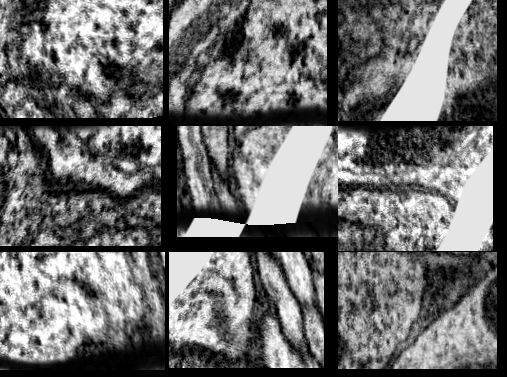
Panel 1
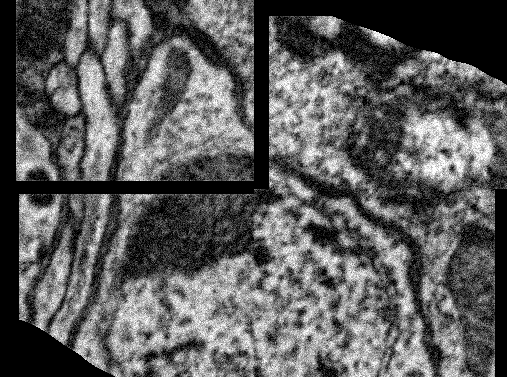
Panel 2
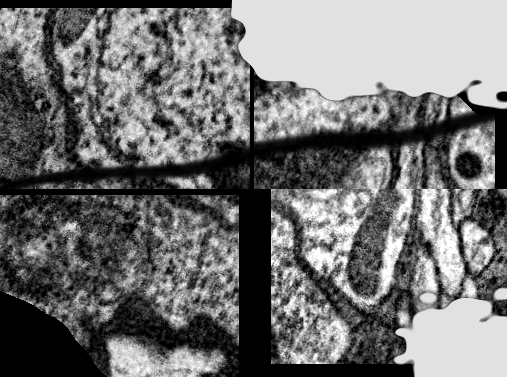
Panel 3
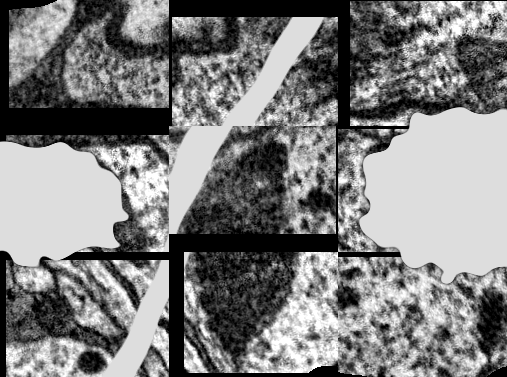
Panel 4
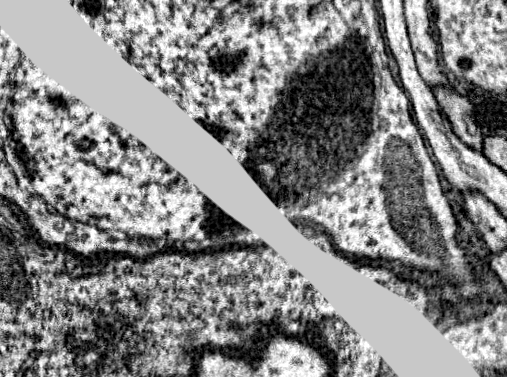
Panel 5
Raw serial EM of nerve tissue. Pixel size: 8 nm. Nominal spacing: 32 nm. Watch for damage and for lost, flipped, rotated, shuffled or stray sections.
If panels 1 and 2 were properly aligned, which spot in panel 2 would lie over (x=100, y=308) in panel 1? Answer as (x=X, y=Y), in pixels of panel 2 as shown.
(x=164, y=290)

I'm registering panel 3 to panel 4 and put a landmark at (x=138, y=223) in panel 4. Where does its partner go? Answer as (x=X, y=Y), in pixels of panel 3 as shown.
(x=364, y=211)

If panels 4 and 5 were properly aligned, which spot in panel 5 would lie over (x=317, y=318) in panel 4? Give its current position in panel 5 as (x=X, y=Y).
(x=268, y=46)

